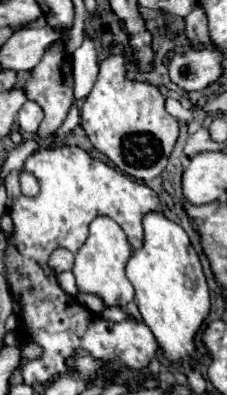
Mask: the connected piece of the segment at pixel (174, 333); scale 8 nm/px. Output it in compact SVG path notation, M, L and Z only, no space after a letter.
M148 212L142 220L142 226L144 226L144 244L142 248L132 252L126 264L126 276L136 290L136 304L144 318L144 324L148 324L148 328L152 330L166 358L184 360L194 352L194 334L198 332L198 328L202 326L202 322L206 320L210 312L210 296L208 296L208 286L206 286L206 278L202 272L202 264L184 228L168 220L162 212Z

